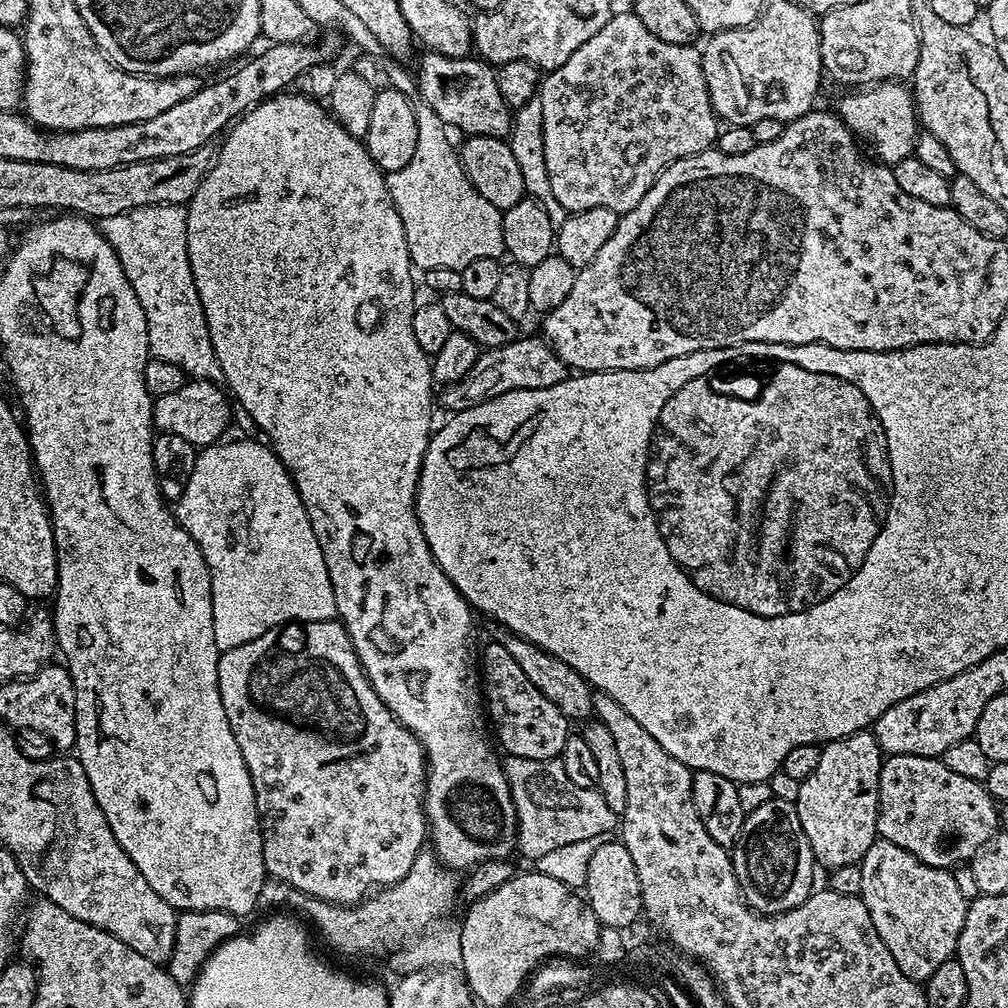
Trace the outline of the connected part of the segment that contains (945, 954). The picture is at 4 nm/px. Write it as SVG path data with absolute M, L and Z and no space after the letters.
M879 838L866 850L859 866L864 874L859 897L870 910L874 930L894 954L898 970L906 978L926 982L942 962L955 957L958 934L968 913L969 901L964 900L959 882L952 877L955 875L947 868L926 866L902 846Z

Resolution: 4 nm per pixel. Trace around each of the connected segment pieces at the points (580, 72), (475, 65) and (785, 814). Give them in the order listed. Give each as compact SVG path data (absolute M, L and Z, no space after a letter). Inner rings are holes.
M632 10L617 11L606 22L606 26L602 26L602 30L598 30L598 34L594 34L592 41L582 42L582 46L578 46L578 50L574 50L574 54L570 54L570 58L566 58L566 62L562 62L562 66L551 69L538 85L538 97L542 104L546 170L549 171L554 198L561 203L568 214L595 208L605 208L617 214L634 210L634 206L638 206L638 202L642 202L642 198L664 169L669 168L676 160L709 151L715 145L718 135L718 127L716 128L718 117L710 102L701 49L691 44L671 44L662 42L662 38L654 38L654 34L650 34L650 30L646 30L646 26L642 26L642 22Z
M438 50L423 53L415 73L419 97L424 100L443 123L466 136L505 139L512 127L512 108L498 90L495 69L479 58L458 58Z
M764 800L756 809L749 811L744 818L744 825L738 834L736 843L730 849L732 869L738 878L740 898L754 912L762 916L780 916L797 908L814 891L812 885L812 868L814 861L810 842L802 830L802 822L798 822L795 803L788 800Z

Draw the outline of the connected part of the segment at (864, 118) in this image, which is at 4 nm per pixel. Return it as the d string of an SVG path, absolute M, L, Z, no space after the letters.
M885 82L873 84L863 90L852 90L849 96L840 100L838 115L853 136L859 138L865 145L869 144L877 152L883 163L891 166L902 158L913 155L918 135L918 117L916 101L912 93L900 82Z

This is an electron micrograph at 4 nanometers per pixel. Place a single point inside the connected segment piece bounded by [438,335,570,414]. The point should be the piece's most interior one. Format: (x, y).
(531, 364)

